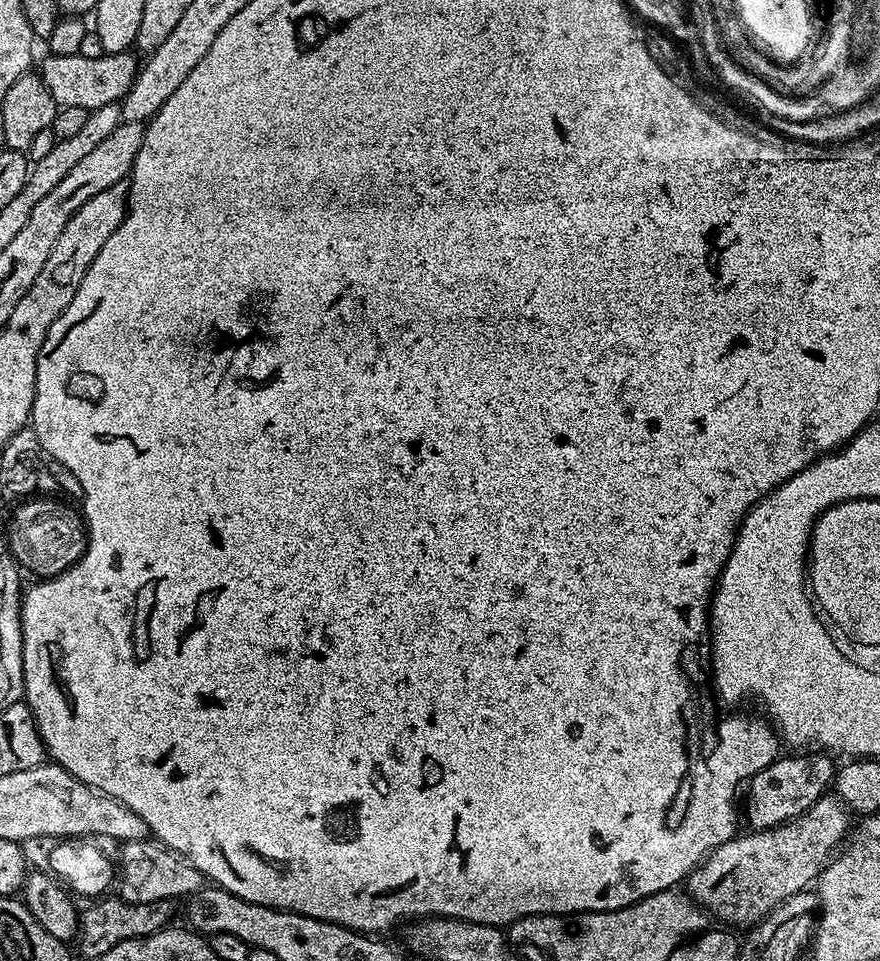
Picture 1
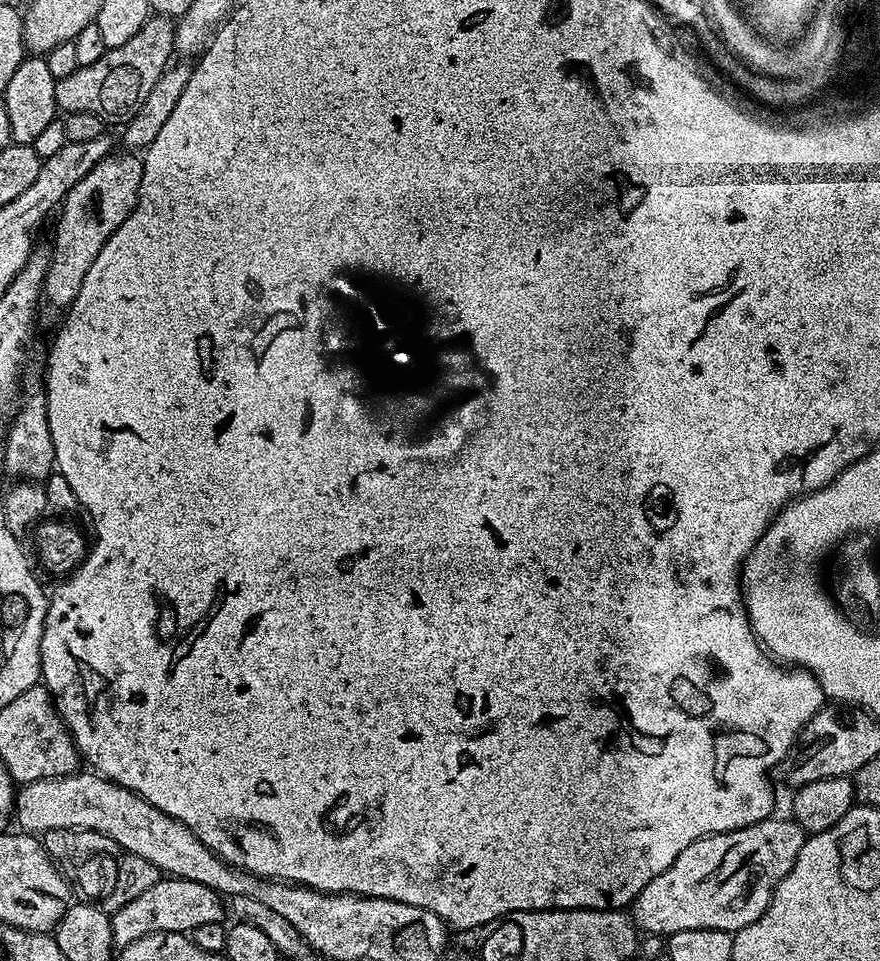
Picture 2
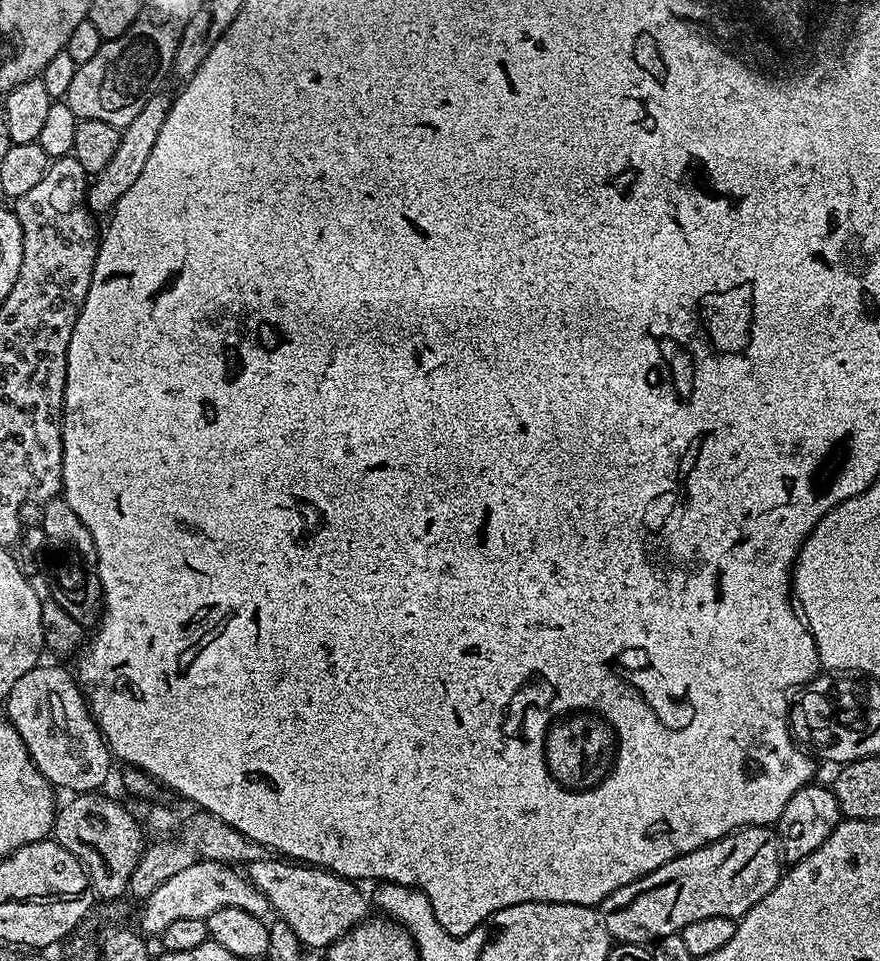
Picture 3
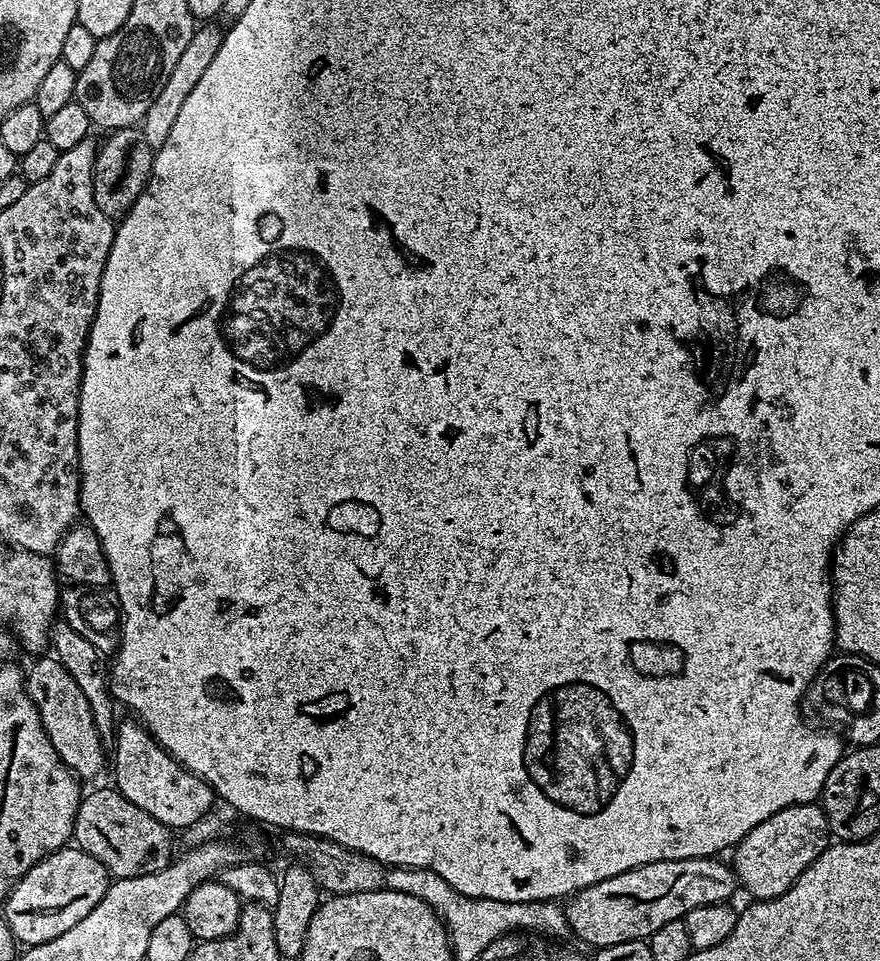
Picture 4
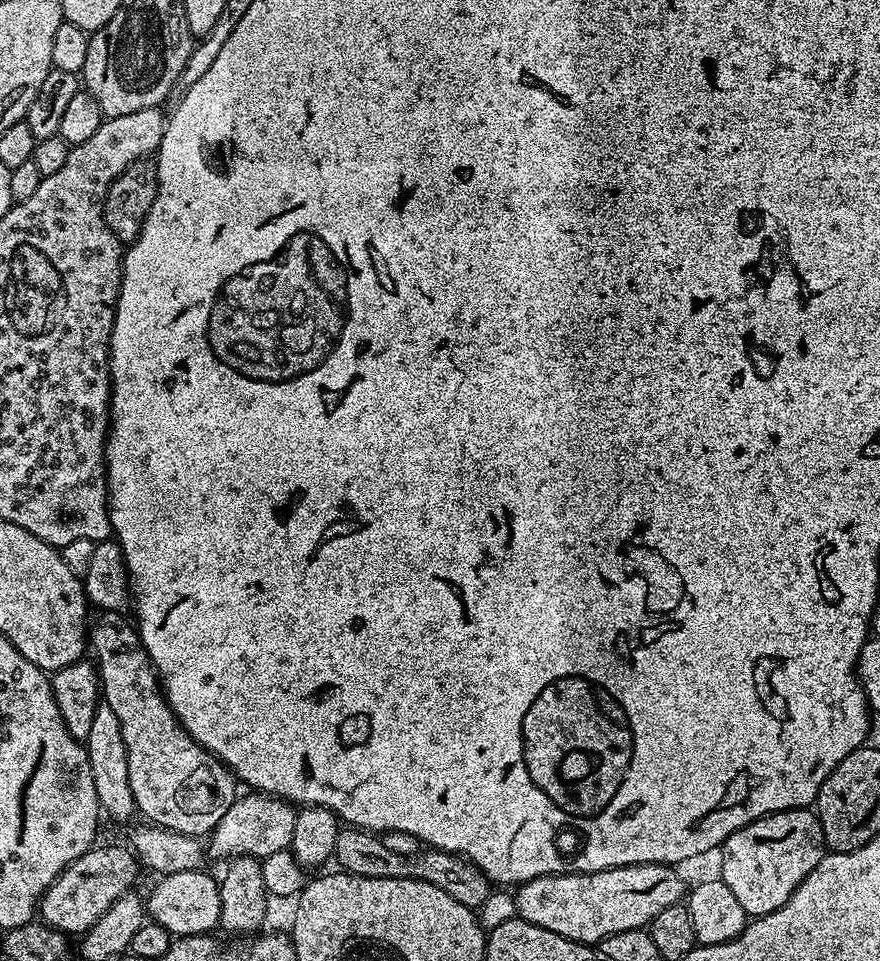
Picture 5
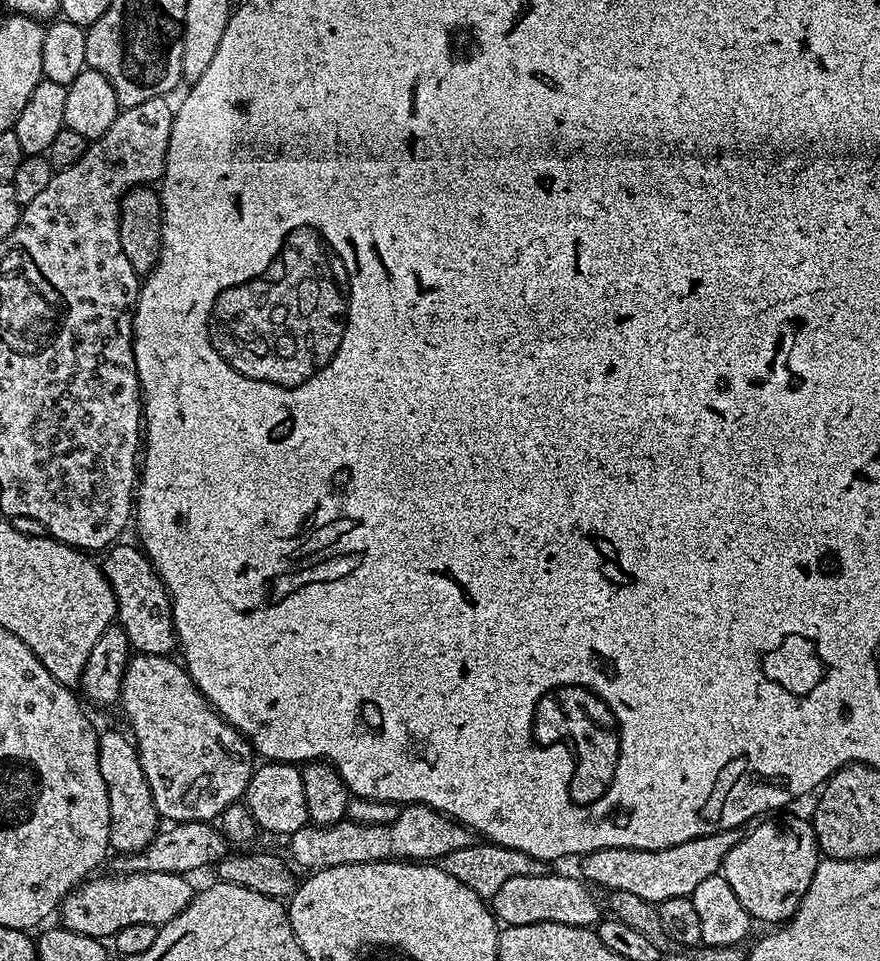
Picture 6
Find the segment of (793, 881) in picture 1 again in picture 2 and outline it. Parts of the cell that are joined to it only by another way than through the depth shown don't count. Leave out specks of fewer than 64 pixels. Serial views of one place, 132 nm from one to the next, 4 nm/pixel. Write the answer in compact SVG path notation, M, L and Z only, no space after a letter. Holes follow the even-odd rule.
M769 818L733 832L704 836L686 846L676 861L662 870L662 874L658 874L658 878L647 884L632 901L630 915L636 926L661 938L673 936L678 930L722 930L734 934L750 926L750 922L758 919L766 906L770 906L776 887L786 878L786 874L790 874L806 839L804 827L795 819L776 819Z

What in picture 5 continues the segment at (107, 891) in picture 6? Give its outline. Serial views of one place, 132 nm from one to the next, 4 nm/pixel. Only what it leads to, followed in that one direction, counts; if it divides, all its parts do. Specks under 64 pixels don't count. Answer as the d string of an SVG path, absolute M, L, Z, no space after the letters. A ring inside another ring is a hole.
M207 871L179 872L169 876L160 876L153 886L152 893L146 896L146 912L151 923L162 926L176 938L191 938L211 933L220 922L220 886L217 877L207 876Z

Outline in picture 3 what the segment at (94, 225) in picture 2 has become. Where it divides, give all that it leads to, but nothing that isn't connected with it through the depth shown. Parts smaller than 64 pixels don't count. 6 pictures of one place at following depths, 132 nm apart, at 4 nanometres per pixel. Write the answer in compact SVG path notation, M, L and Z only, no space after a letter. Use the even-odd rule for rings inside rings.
M163 94L152 96L138 114L138 118L134 118L134 122L130 122L122 129L114 158L106 164L101 172L95 173L94 179L89 183L88 207L92 209L93 213L111 213L116 203L126 194L126 190L130 190L130 186L134 186L134 182L138 182L142 170L146 170L146 162L150 159L150 150L154 150L154 142L158 142L158 134L162 130L162 122L166 122L169 107L169 97L166 98Z

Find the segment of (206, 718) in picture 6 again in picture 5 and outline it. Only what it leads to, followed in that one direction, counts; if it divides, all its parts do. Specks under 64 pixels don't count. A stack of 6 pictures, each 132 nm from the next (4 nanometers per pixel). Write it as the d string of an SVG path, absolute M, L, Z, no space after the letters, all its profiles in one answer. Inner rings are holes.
M105 611L104 616L100 621L93 623L90 628L90 648L96 651L94 655L95 663L98 665L98 671L100 674L100 691L102 693L103 703L110 706L110 710L114 710L114 714L118 718L118 722L122 722L122 738L126 742L126 762L130 765L130 788L134 790L134 802L136 803L137 813L142 817L145 816L145 821L151 822L158 828L169 828L172 832L181 832L187 836L195 836L197 838L211 833L216 824L222 818L222 814L226 814L226 810L230 810L230 806L235 802L238 795L238 781L235 776L232 775L232 771L229 770L228 765L220 761L219 758L212 752L208 752L197 740L190 735L185 728L183 728L176 719L176 712L168 705L167 698L164 697L164 690L160 686L160 677L156 675L156 668L150 662L150 658L146 654L146 650L142 646L140 641L140 633L130 623L127 615L118 612Z

